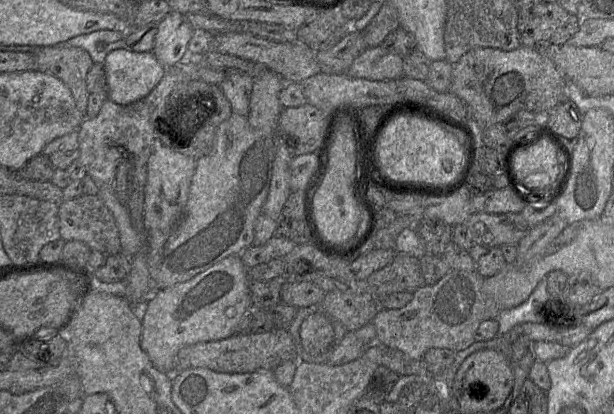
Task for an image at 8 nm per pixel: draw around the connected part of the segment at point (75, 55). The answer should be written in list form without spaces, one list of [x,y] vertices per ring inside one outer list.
[[[43,47],[33,53],[37,71],[52,75],[70,90],[75,107],[85,118],[88,103],[86,76],[93,65],[87,51],[77,47]]]

